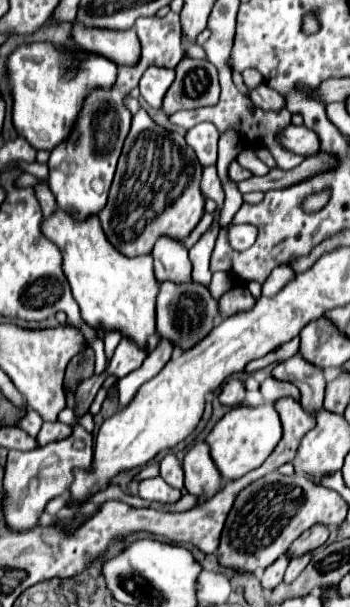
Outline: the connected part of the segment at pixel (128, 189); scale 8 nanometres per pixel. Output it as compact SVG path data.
M139 109L133 115L131 131L129 131L129 135L125 139L123 153L119 157L117 173L115 173L115 179L113 179L113 185L111 185L111 191L109 191L109 201L107 201L105 209L101 211L101 215L97 215L109 243L119 253L123 253L127 257L149 255L153 251L155 241L159 237L163 237L163 235L183 243L189 237L189 233L197 227L199 219L203 217L205 199L203 199L203 193L199 189L201 171L203 171L203 167L197 161L193 149L185 143L183 135L171 133L171 131L155 125L151 121L151 117L147 115L147 111Z

